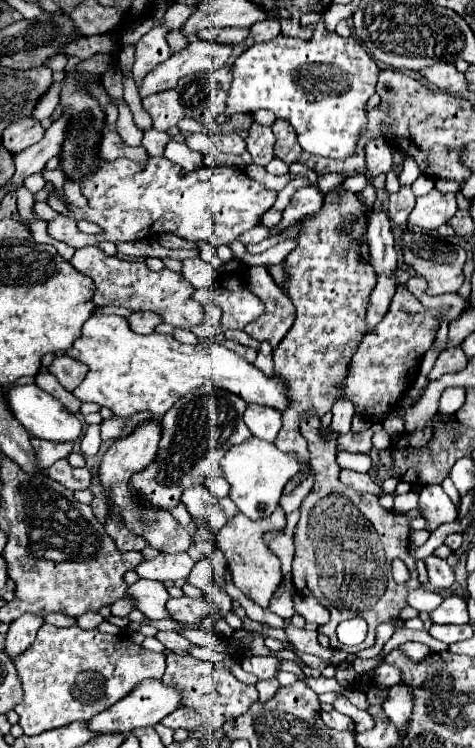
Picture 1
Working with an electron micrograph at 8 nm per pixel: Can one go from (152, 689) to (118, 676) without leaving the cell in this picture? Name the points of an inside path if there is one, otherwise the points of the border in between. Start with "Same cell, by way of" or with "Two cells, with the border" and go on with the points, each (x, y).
Two cells, with the border (101, 712), (114, 706), (115, 702), (121, 701), (121, 698), (124, 698), (144, 679), (162, 679)

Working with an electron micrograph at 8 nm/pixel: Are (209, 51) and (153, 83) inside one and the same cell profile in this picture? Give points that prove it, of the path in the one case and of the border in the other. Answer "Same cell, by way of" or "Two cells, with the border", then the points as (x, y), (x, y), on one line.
Same cell, by way of (179, 60)

